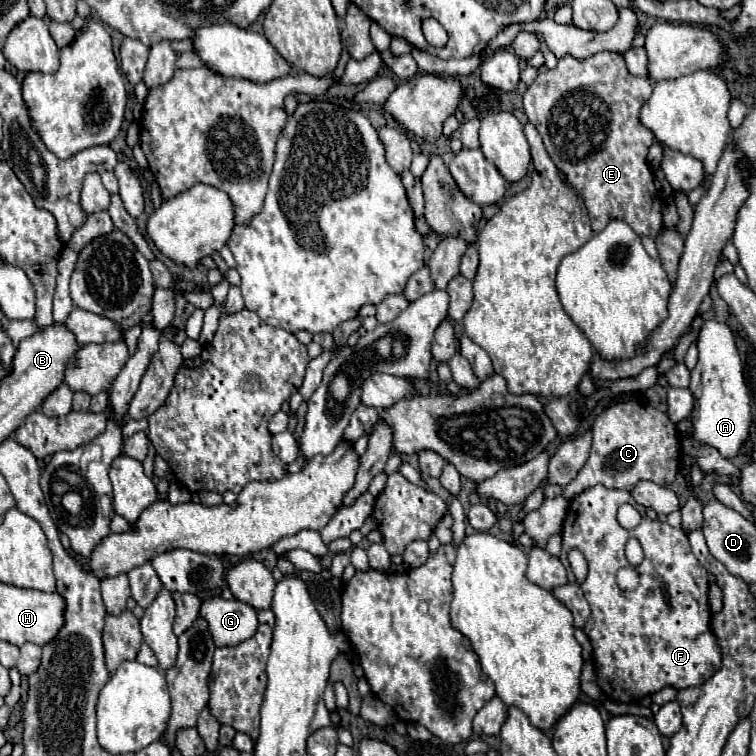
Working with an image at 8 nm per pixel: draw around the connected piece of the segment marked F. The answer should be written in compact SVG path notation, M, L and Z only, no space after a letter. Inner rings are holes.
M601 484L587 488L579 496L575 496L569 504L569 512L565 516L565 524L561 530L563 538L563 550L561 550L561 562L567 568L569 582L575 582L575 576L571 572L567 554L571 550L579 550L589 566L589 574L585 582L581 584L581 590L585 592L585 598L589 600L591 606L591 618L587 620L583 632L589 636L591 646L593 646L593 660L595 660L595 670L597 670L597 684L599 688L617 702L639 702L645 696L651 696L659 692L665 686L671 686L675 690L683 690L689 686L699 686L705 682L713 672L721 666L721 654L717 640L711 632L711 608L707 600L707 570L697 562L697 558L691 552L689 540L683 528L673 528L667 522L651 520L645 514L645 508L639 506L629 490L617 490L617 488L605 488ZM621 504L631 504L639 514L641 514L641 524L633 530L625 530L617 522L617 508ZM629 536L637 538L643 546L645 558L637 566L639 572L639 586L633 592L621 590L615 582L617 570L629 566L625 560L625 542ZM661 586L667 588L671 594L669 602L661 594Z

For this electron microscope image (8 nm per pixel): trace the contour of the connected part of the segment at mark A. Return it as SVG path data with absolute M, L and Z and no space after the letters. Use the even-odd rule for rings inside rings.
M703 322L697 338L699 362L691 372L689 390L695 396L695 408L691 412L693 438L697 442L709 444L721 452L725 458L733 458L741 444L749 436L751 426L751 400L743 380L741 358L735 348L735 338L725 322Z

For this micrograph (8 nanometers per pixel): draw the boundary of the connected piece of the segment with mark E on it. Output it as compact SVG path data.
M599 52L583 62L575 60L573 56L563 56L557 68L541 72L523 96L525 114L539 130L551 160L561 172L567 174L569 184L583 194L593 232L601 232L601 228L615 218L625 220L639 236L655 238L661 232L663 198L655 188L655 178L647 164L647 150L655 142L655 136L639 124L639 110L651 92L651 80L629 74L621 54Z

